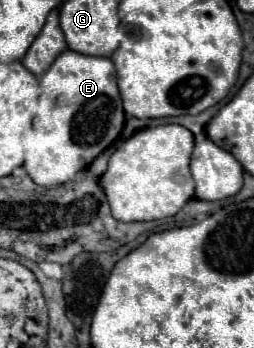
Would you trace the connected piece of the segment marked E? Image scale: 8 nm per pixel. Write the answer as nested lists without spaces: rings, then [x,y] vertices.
[[[65,50],[53,66],[41,76],[41,94],[39,94],[39,106],[37,114],[33,118],[33,130],[35,130],[35,148],[27,154],[23,168],[31,176],[31,180],[39,186],[51,188],[65,184],[75,178],[75,174],[89,166],[123,130],[125,112],[121,106],[117,80],[115,80],[115,66],[109,58],[99,56],[85,56],[77,54],[73,50]]]

